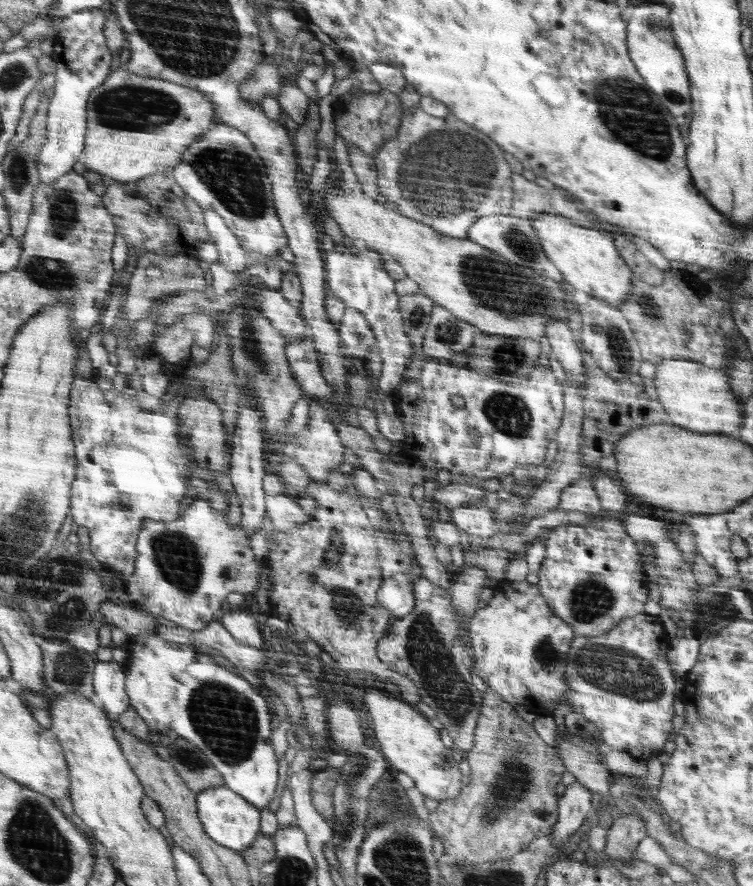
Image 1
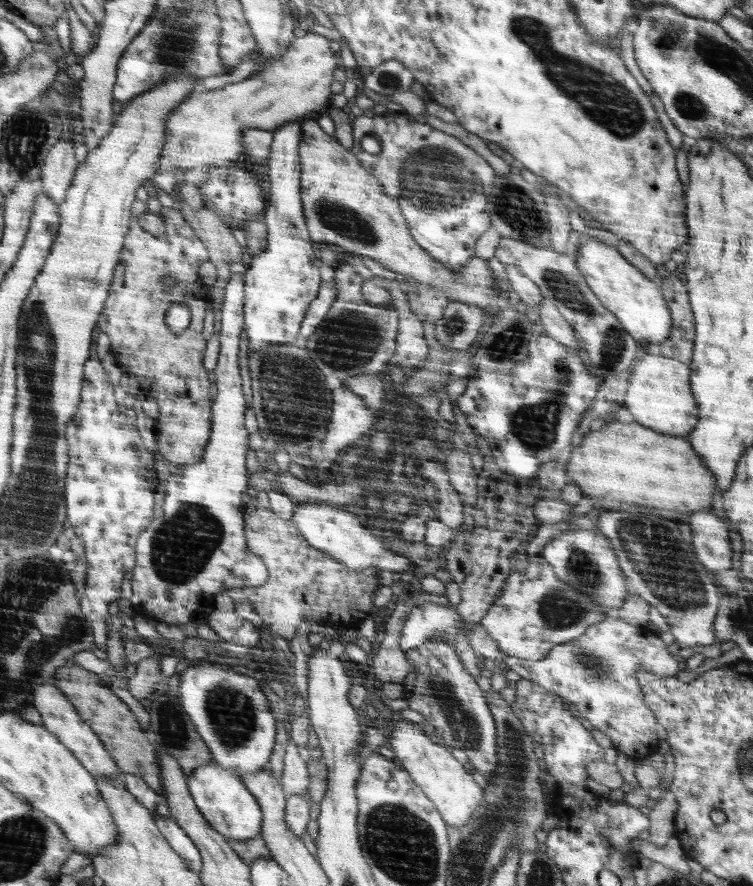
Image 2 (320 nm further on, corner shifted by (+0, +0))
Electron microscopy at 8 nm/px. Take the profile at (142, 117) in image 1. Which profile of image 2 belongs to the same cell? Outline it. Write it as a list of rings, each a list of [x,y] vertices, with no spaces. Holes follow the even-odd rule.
[[[301,33],[300,37],[291,42],[291,47],[280,59],[270,60],[262,70],[252,74],[242,82],[228,84],[224,88],[204,90],[195,89],[187,96],[187,100],[176,107],[168,115],[167,142],[164,143],[156,174],[166,172],[191,171],[196,167],[226,166],[237,160],[246,150],[244,134],[246,130],[264,129],[274,131],[288,122],[303,117],[310,111],[318,111],[330,98],[330,84],[335,78],[336,58],[330,50],[328,38],[317,33]]]

